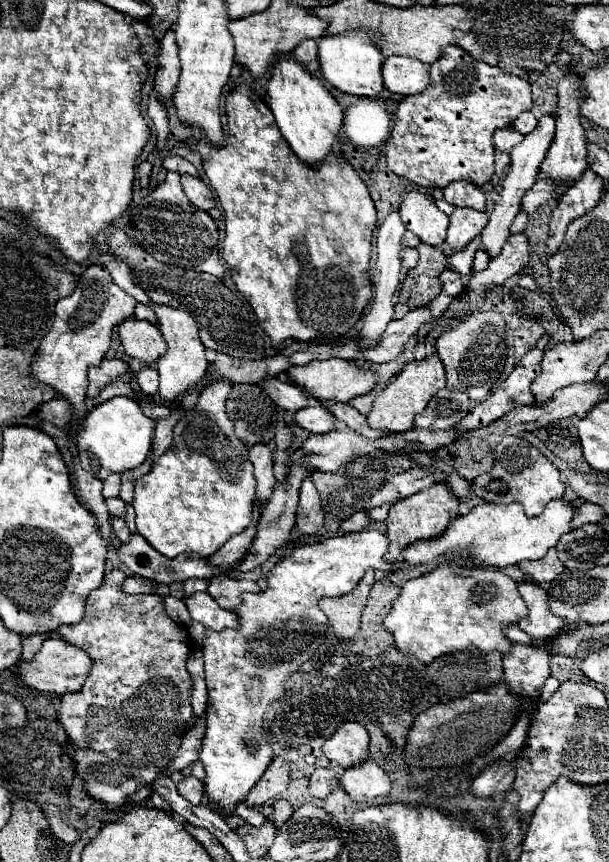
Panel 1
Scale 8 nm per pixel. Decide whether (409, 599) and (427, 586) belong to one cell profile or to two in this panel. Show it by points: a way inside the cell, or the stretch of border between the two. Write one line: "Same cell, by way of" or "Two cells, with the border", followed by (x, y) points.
Same cell, by way of (417, 589)

